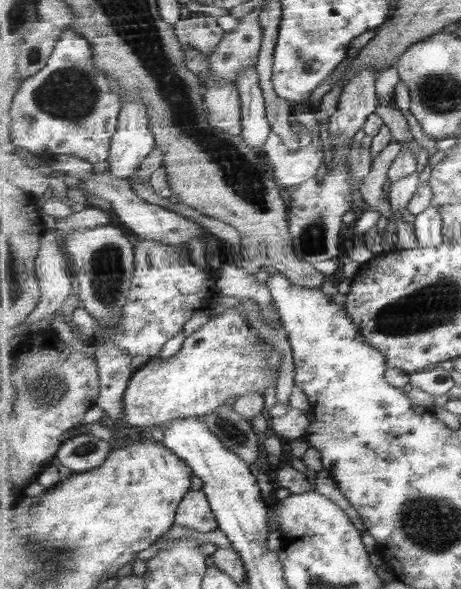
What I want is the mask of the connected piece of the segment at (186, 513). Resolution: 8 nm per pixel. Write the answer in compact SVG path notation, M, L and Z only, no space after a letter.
M204 490L190 492L179 505L176 526L183 526L197 530L198 532L213 532L219 530L219 523L211 503L207 499Z

